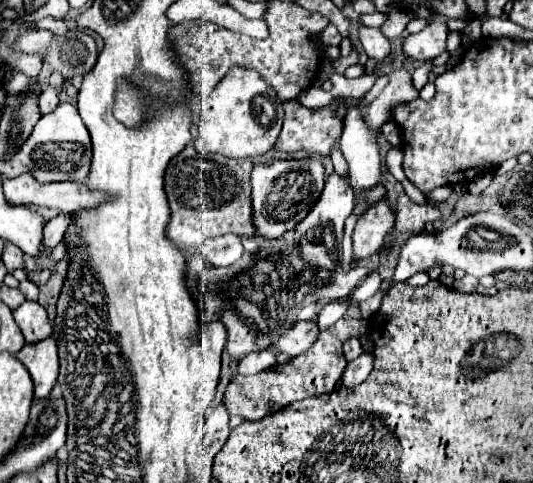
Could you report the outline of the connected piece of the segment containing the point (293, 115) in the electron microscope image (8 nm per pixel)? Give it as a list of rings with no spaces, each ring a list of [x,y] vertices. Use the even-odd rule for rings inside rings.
[[[333,98],[333,102],[329,106],[323,106],[323,108],[317,108],[317,110],[305,108],[297,100],[283,102],[285,122],[283,122],[283,130],[279,134],[275,148],[279,152],[305,152],[305,154],[329,156],[333,146],[339,142],[339,134],[343,130],[343,120],[337,116],[337,106],[343,104],[343,102],[345,102],[345,98]]]

